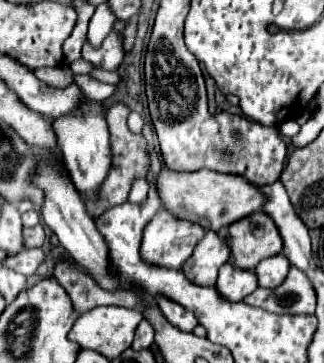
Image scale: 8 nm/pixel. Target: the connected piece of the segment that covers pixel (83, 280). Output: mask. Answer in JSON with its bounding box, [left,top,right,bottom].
[53,257,143,313]

